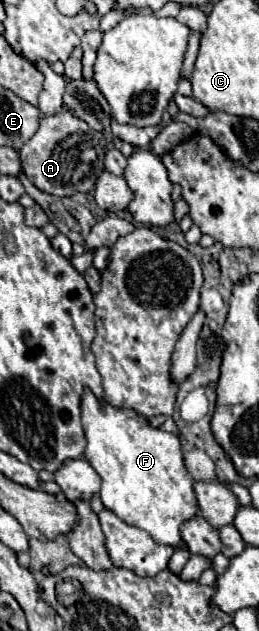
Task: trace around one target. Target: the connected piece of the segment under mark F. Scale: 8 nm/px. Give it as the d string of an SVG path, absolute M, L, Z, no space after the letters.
M85 390L83 402L81 402L81 414L83 414L83 430L87 438L85 458L93 466L93 470L101 476L101 502L107 510L117 514L125 524L143 528L151 534L151 538L157 544L173 546L173 548L187 548L181 538L181 526L183 522L197 516L197 500L193 492L193 478L187 474L183 464L183 452L179 438L171 432L165 432L161 428L151 428L147 424L147 418L133 410L119 410L109 404L99 404L99 400Z

